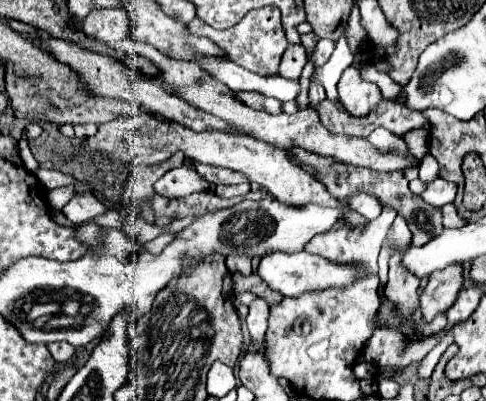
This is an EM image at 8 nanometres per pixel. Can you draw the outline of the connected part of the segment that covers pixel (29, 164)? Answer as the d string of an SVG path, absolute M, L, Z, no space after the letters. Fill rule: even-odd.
M24 129L22 138L19 141L19 149L21 153L21 158L23 160L23 166L26 170L31 172L32 174L35 174L36 171L39 168L39 164L37 163L36 159L34 158L33 154L31 153L29 147L28 147L28 141L26 138L26 129ZM23 144L25 144L25 147Z

